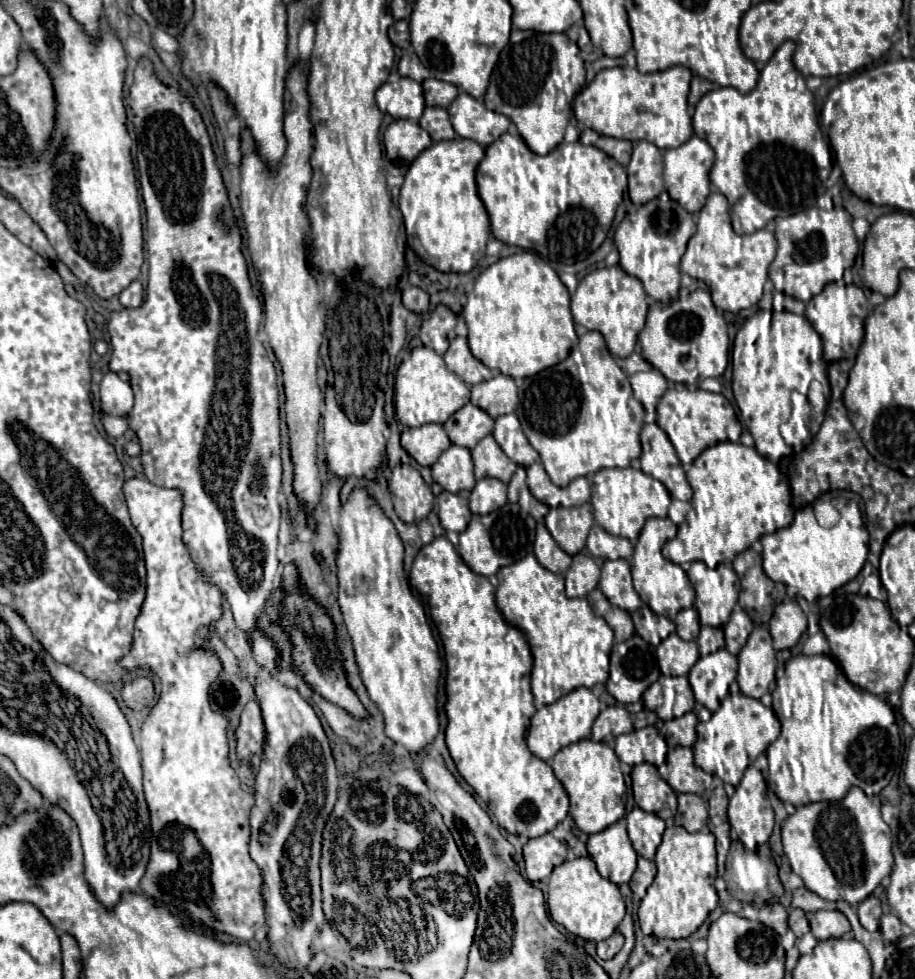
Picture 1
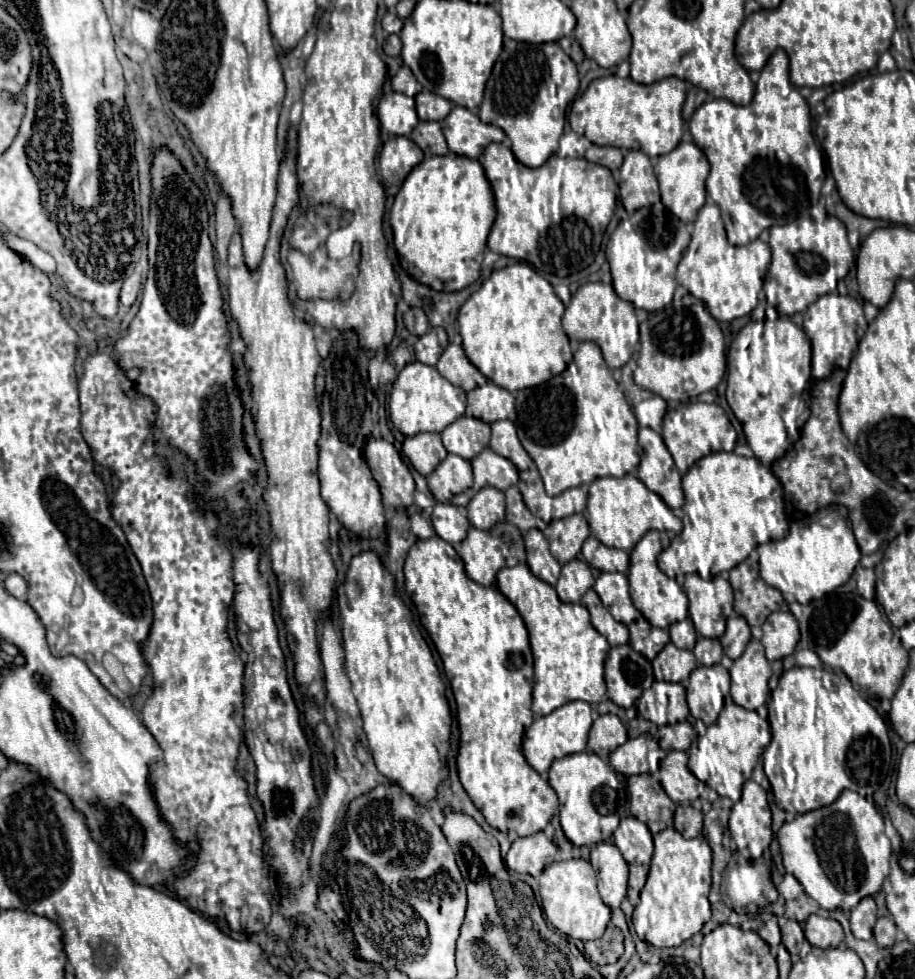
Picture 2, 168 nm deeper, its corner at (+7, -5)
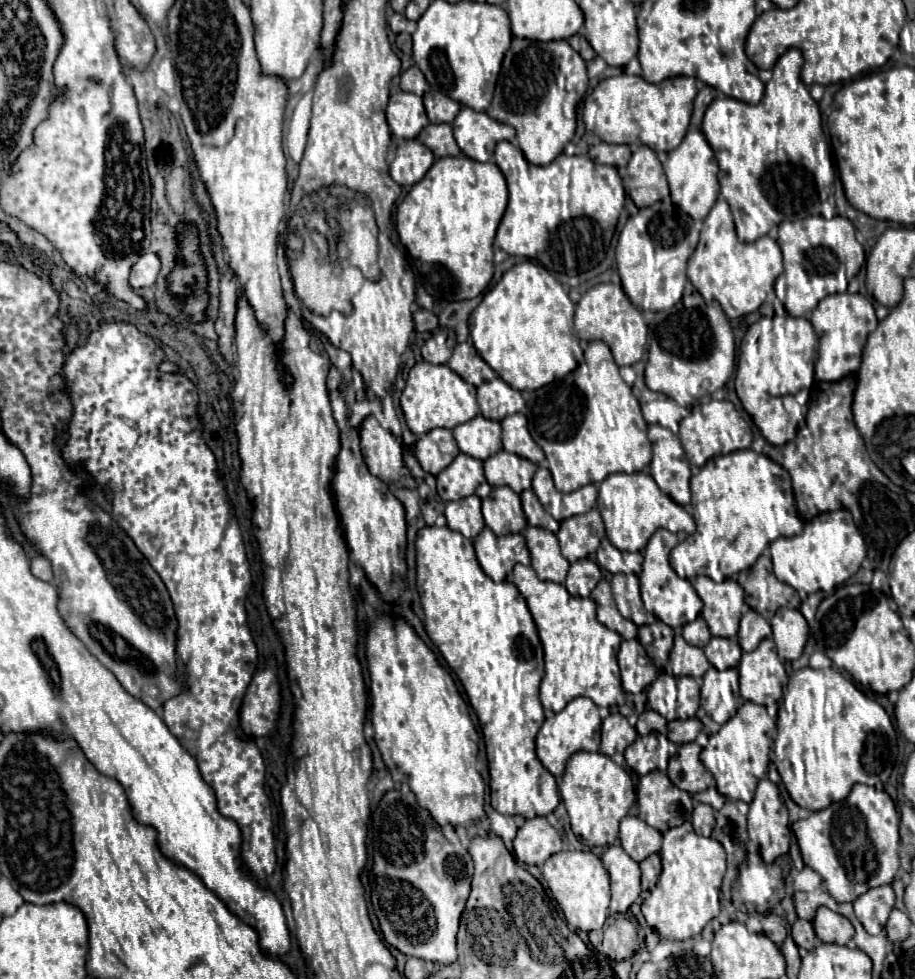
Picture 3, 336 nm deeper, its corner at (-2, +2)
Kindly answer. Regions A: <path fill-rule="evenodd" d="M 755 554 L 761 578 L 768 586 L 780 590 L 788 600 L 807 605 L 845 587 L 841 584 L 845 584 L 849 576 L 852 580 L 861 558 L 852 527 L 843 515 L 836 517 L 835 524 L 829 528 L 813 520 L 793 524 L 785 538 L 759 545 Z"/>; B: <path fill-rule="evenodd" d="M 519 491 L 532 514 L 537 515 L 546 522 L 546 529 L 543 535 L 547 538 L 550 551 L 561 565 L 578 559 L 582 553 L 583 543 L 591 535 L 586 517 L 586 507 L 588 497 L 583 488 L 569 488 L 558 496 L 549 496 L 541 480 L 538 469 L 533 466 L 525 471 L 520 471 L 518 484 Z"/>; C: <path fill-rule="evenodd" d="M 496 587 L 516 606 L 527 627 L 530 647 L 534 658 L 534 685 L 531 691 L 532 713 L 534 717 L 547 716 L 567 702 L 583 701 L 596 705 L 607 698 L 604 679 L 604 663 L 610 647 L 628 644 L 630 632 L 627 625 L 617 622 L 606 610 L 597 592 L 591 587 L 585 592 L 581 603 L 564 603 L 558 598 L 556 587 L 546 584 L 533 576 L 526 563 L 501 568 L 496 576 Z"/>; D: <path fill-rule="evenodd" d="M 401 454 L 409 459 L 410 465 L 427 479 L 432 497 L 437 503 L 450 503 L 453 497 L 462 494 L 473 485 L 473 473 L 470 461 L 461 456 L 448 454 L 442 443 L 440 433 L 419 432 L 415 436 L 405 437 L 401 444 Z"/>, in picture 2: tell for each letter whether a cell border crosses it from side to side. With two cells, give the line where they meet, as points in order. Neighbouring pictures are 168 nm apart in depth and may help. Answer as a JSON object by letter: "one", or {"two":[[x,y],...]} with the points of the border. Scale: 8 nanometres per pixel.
{"A":"one","B":{"two":[[584,512],[553,519],[547,524]]},"C":{"two":[[581,602],[588,611],[590,624],[610,646]]},"D":{"two":[[448,454],[435,469],[425,476]]}}

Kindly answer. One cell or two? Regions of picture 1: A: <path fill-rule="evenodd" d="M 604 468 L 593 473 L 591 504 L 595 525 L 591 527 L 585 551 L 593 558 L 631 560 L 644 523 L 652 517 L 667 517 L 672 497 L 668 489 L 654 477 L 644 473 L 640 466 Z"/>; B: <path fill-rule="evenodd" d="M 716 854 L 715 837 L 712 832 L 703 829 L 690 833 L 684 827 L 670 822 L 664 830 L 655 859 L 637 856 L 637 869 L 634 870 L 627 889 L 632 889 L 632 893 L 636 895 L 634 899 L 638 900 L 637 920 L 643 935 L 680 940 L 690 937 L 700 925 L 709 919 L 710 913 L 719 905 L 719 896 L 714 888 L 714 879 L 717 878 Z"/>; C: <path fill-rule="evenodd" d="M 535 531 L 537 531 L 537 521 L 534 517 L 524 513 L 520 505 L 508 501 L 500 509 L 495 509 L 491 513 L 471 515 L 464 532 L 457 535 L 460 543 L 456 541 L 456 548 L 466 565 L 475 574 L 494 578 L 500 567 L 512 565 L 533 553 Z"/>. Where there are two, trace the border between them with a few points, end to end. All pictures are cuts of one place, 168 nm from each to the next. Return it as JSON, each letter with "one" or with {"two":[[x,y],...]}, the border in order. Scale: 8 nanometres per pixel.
{"A":{"two":[[595,525],[599,525],[617,536],[623,536],[633,545]]},"B":{"two":[[654,860],[655,875],[645,894],[638,900]]},"C":"one"}

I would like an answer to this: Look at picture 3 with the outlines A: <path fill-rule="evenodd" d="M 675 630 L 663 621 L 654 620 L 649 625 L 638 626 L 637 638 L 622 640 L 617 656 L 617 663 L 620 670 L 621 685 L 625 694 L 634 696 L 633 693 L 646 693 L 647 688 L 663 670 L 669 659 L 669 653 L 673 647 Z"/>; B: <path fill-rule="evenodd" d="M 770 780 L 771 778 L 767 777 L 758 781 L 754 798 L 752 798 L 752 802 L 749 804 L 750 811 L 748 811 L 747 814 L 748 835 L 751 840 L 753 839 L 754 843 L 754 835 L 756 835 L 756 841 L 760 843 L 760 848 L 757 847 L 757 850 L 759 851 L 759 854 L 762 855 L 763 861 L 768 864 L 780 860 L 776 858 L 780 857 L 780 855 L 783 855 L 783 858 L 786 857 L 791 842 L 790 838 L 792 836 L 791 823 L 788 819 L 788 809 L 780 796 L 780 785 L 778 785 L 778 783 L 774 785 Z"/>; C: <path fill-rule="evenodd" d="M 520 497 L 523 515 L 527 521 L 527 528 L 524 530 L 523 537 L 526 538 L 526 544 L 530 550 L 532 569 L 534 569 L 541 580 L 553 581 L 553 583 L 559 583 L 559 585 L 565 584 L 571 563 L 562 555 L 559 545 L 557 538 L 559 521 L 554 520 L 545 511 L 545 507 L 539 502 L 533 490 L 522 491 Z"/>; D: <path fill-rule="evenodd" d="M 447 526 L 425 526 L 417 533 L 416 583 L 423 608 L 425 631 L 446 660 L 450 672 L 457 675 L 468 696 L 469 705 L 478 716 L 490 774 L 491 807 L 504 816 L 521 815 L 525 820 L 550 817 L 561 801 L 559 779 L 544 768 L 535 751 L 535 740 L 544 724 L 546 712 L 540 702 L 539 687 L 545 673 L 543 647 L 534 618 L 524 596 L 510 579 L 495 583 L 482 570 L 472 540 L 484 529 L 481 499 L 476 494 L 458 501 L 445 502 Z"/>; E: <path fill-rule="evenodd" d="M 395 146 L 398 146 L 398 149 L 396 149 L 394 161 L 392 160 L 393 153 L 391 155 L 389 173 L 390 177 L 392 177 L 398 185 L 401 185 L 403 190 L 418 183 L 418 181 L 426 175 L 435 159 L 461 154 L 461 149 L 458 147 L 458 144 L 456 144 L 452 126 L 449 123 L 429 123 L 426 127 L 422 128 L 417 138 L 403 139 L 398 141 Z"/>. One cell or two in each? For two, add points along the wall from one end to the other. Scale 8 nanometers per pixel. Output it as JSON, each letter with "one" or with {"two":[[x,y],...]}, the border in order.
{"A":{"two":[[637,638],[648,655],[659,671]]},"B":"one","C":{"two":[[527,526],[542,526],[556,534]]},"D":{"two":[[447,527],[457,530],[471,541]]},"E":{"two":[[416,138],[432,151],[435,158]]}}

